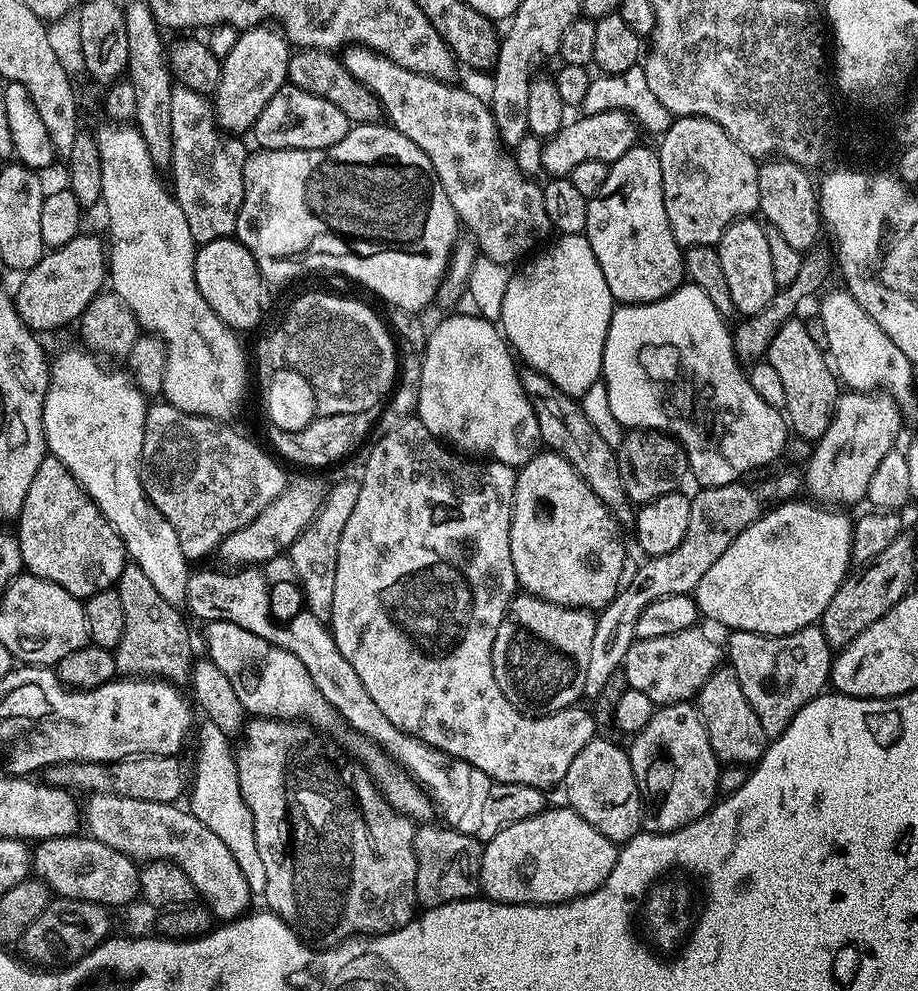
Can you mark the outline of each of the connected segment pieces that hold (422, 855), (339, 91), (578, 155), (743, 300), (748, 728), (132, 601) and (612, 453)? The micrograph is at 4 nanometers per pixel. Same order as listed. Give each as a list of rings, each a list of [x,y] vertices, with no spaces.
[[[424,822],[420,829],[412,832],[412,849],[416,855],[416,902],[421,909],[437,908],[450,902],[473,899],[481,891],[480,853],[482,844],[475,835],[467,831],[455,832],[452,828],[438,828]]]
[[[302,48],[293,51],[288,57],[288,79],[298,90],[306,90],[306,94],[314,94],[318,98],[326,98],[346,114],[353,125],[375,124],[381,119],[381,100],[375,93],[346,70],[343,59],[339,55],[323,48]]]
[[[619,110],[580,114],[573,124],[565,123],[556,133],[543,141],[543,171],[552,178],[567,177],[581,162],[597,160],[612,165],[637,143],[637,125],[631,116]]]
[[[756,218],[734,221],[722,234],[718,251],[722,258],[722,274],[726,274],[726,286],[730,286],[730,298],[741,317],[750,317],[763,311],[777,294],[774,269],[770,263],[770,248],[766,243],[765,225]]]
[[[721,666],[714,674],[710,674],[706,686],[702,686],[702,690],[694,698],[694,707],[704,724],[717,760],[728,766],[752,766],[764,757],[764,750],[770,743],[770,737],[762,730],[762,722],[758,722],[758,714],[754,714],[750,702],[746,702],[746,694],[742,694],[742,686],[731,666]]]
[[[135,562],[125,563],[122,574],[115,582],[116,593],[122,598],[122,610],[126,613],[126,626],[122,630],[122,638],[118,642],[118,646],[114,650],[114,655],[116,658],[116,671],[117,673],[123,674],[128,678],[155,678],[163,682],[167,682],[173,686],[181,686],[180,684],[187,685],[192,678],[192,665],[194,663],[194,655],[192,656],[192,636],[188,633],[188,624],[184,621],[184,616],[179,607],[170,602],[166,602],[166,598],[162,598],[162,594],[158,594],[158,589],[155,588],[150,582],[150,578],[146,578],[146,573],[144,573]]]
[[[529,368],[521,373],[521,380],[525,393],[533,397],[542,397],[535,401],[534,407],[543,445],[553,452],[560,453],[572,463],[576,473],[586,482],[586,486],[590,486],[590,490],[594,490],[594,494],[598,494],[600,501],[616,517],[617,525],[631,525],[634,520],[634,505],[629,500],[620,477],[616,461],[617,449],[603,441],[602,434],[591,425],[575,397],[556,391],[556,387],[549,379],[540,372]]]

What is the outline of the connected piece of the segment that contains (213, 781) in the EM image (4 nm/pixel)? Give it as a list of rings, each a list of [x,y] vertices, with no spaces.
[[[212,723],[205,724],[200,730],[200,745],[196,748],[196,781],[191,781],[192,805],[190,811],[203,822],[207,828],[214,830],[222,842],[234,854],[234,862],[242,866],[242,874],[246,874],[246,882],[254,894],[262,894],[266,890],[266,866],[262,866],[262,854],[258,854],[256,841],[256,824],[248,803],[242,796],[233,741],[226,734],[218,731]]]

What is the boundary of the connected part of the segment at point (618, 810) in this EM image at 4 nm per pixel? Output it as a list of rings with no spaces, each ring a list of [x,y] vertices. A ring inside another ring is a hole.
[[[593,738],[582,750],[578,750],[578,758],[570,762],[570,770],[566,770],[566,778],[562,791],[567,807],[574,809],[594,830],[606,834],[612,843],[623,846],[641,831],[642,801],[640,788],[636,785],[632,763],[627,751],[619,748],[612,740]]]

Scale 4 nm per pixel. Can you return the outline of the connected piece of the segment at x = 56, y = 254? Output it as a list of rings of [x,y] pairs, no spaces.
[[[81,234],[74,237],[66,246],[45,251],[44,257],[29,272],[23,273],[21,282],[14,288],[14,301],[17,313],[26,327],[37,334],[52,332],[71,320],[79,321],[89,311],[93,298],[99,296],[106,284],[106,248],[94,236]]]

